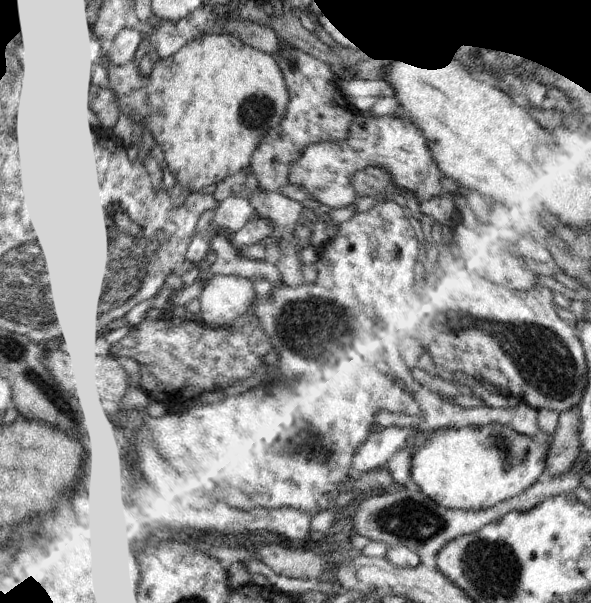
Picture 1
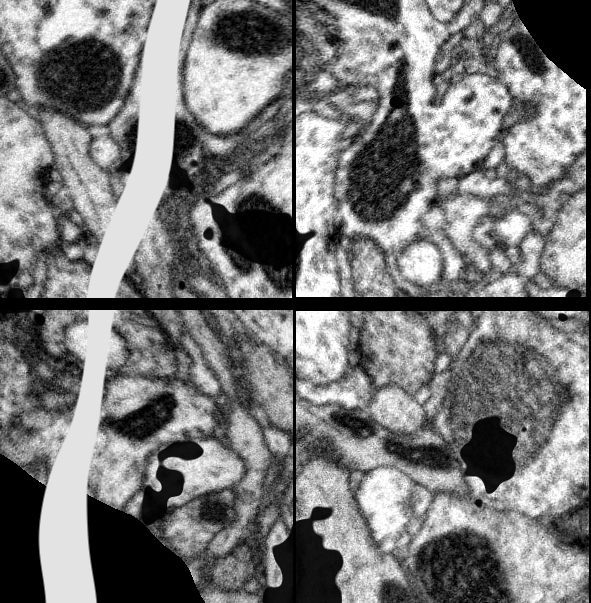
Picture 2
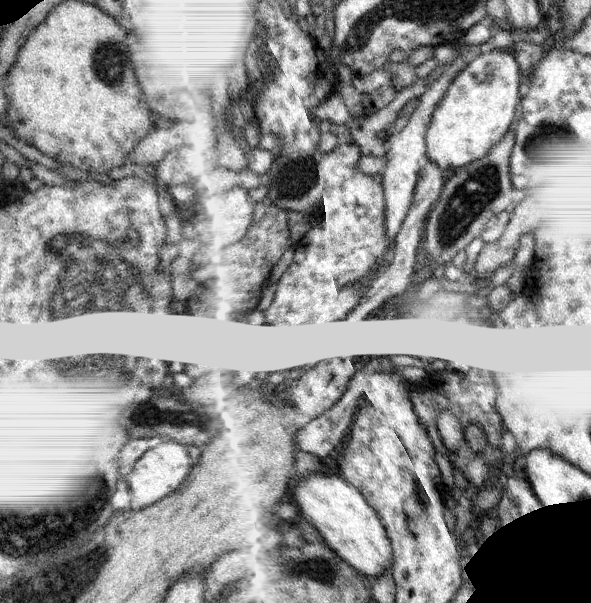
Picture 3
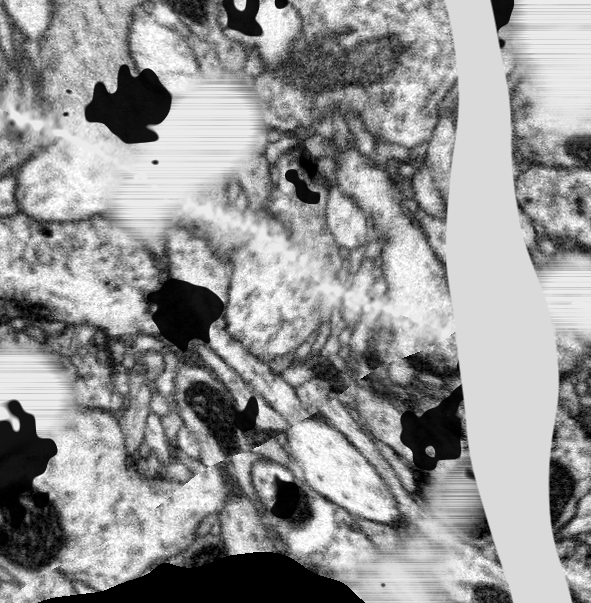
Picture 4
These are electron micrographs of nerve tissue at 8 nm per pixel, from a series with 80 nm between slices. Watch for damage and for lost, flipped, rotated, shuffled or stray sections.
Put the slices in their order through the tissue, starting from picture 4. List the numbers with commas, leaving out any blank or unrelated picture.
4, 3, 1, 2

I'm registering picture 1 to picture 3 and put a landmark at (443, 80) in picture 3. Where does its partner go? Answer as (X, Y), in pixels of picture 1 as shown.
(487, 426)

